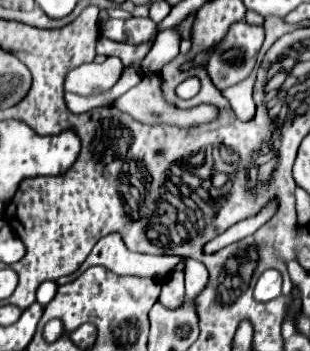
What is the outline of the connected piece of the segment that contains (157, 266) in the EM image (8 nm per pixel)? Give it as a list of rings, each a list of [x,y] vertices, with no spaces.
[[[109,234],[99,240],[99,244],[93,248],[89,258],[81,264],[81,268],[71,274],[57,280],[57,284],[65,284],[69,280],[75,280],[77,274],[83,272],[83,268],[103,264],[105,268],[111,268],[115,274],[137,274],[137,276],[149,276],[149,278],[169,278],[173,268],[181,262],[179,256],[151,256],[151,254],[137,254],[131,252],[121,236]]]

